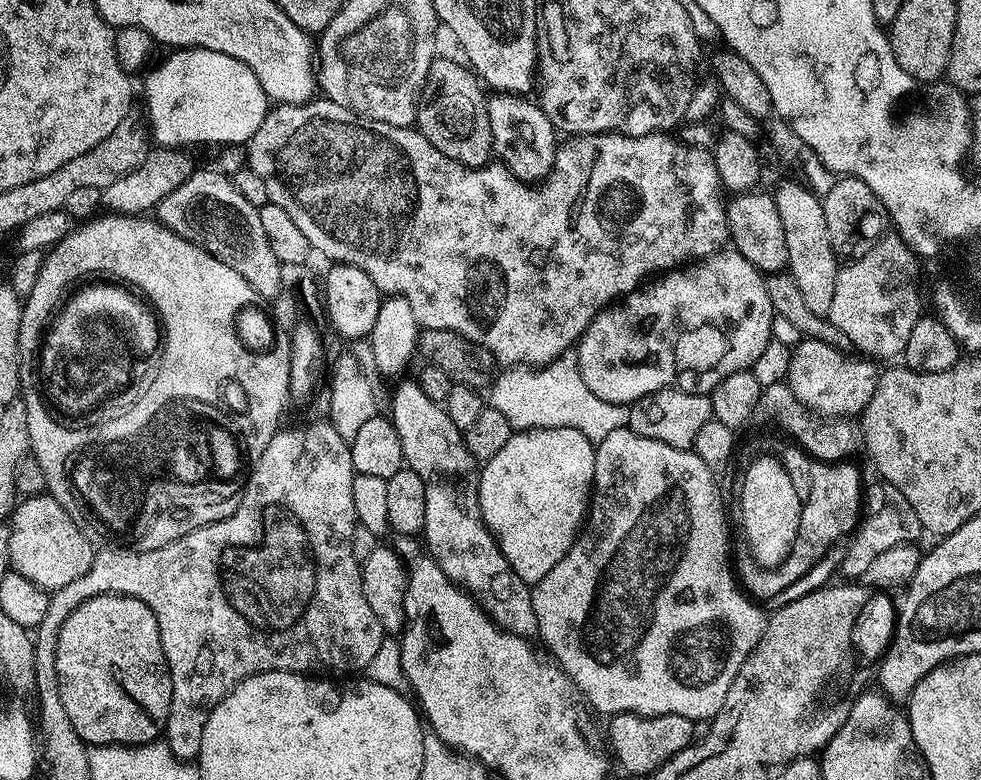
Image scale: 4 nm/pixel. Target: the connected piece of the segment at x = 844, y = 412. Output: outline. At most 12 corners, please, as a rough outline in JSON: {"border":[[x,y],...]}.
{"border":[[804,338],[786,383],[833,418],[863,413],[881,374],[875,359]]}

